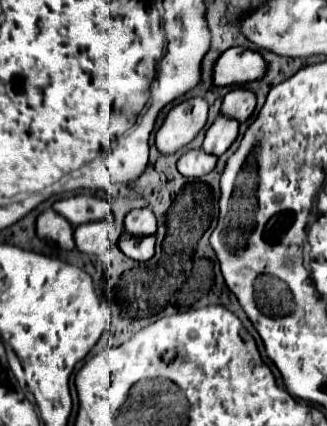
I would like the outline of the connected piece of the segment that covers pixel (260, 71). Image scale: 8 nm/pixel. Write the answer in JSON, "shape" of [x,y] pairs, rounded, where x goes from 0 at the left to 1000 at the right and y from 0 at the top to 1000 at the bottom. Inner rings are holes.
{"shape":[[[700,113],[657,146],[651,192],[657,202],[761,197],[798,188],[817,169],[817,146],[804,127],[768,113]]]}

